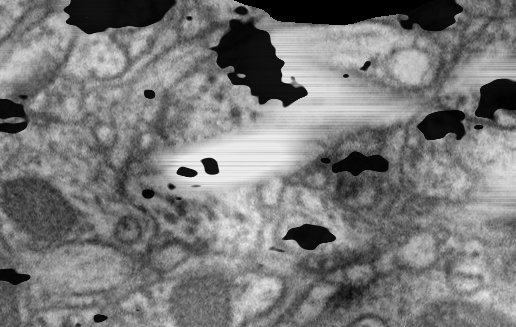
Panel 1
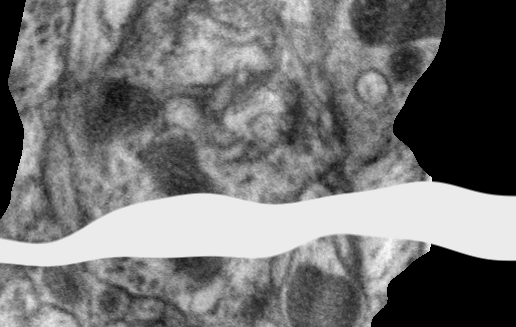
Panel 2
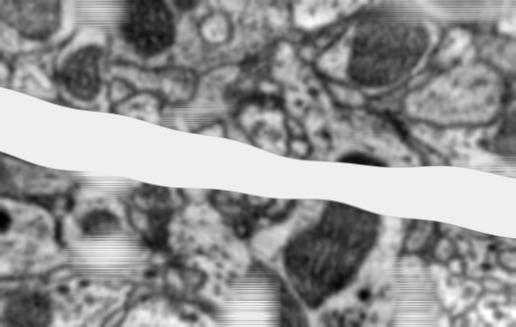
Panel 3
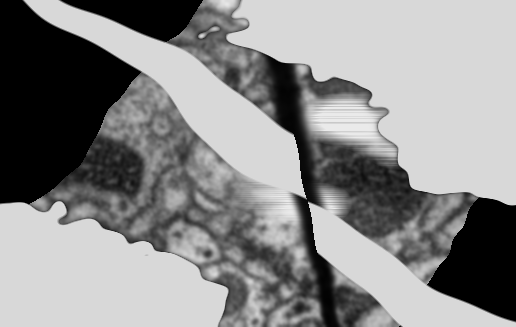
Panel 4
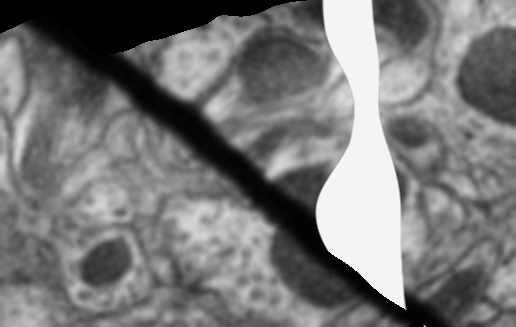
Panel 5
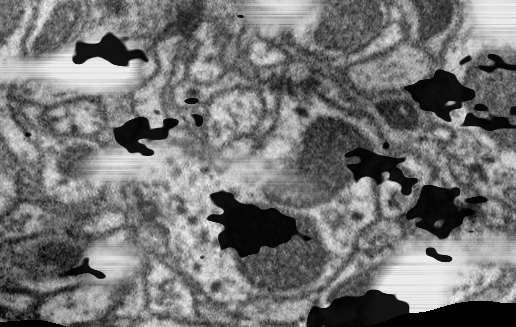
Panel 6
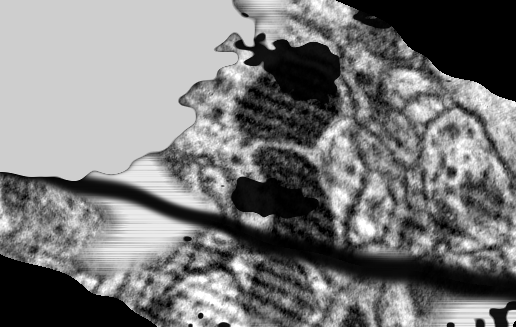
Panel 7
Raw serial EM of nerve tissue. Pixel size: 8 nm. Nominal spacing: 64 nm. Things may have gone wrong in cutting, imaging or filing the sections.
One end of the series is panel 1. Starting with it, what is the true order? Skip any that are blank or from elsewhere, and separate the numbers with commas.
1, 2, 3, 4, 5, 6, 7

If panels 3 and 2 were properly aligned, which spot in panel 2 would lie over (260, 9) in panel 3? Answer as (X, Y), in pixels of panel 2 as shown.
(383, 128)

